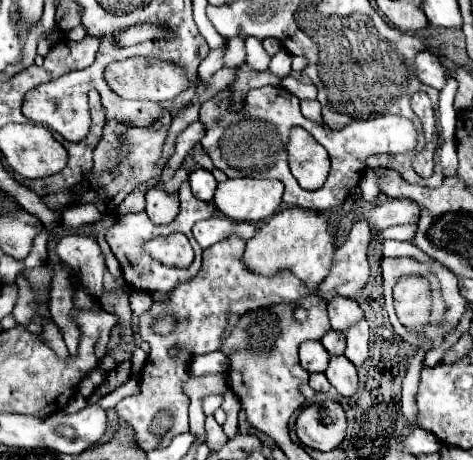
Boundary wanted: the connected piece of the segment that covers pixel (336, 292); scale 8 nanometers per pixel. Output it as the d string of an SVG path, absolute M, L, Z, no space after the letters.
M362 220L352 228L350 240L346 240L344 250L335 252L330 276L318 286L318 296L330 302L334 296L356 298L370 278L370 264L366 258L366 246L374 230Z

